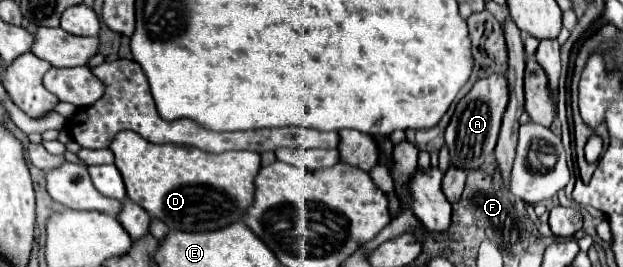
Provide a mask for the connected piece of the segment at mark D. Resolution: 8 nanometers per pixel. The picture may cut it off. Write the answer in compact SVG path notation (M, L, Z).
M122 131L110 145L114 153L114 165L118 167L126 193L132 201L144 207L152 217L164 221L170 229L178 231L214 231L230 223L242 221L244 211L254 201L254 177L260 171L260 155L252 151L224 151L218 155L200 151L190 145L154 145L134 131Z

